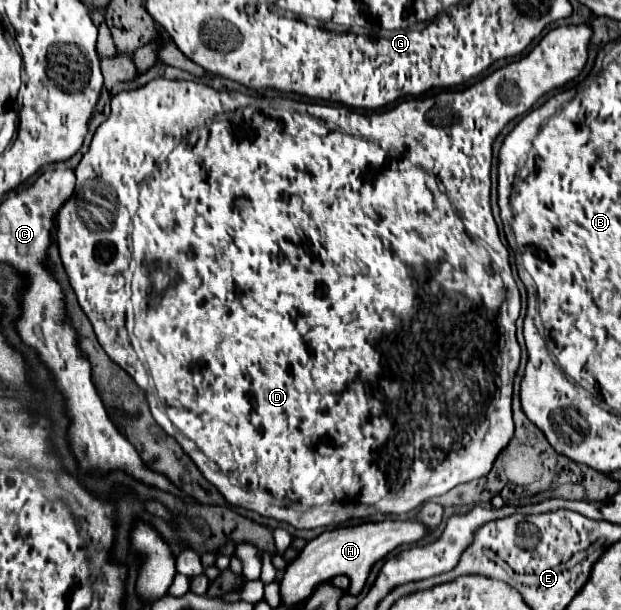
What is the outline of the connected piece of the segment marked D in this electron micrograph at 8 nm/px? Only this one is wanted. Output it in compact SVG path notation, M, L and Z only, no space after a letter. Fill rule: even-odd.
M588 25L550 29L526 57L496 69L466 89L440 91L424 99L405 99L394 109L374 113L360 113L342 104L318 101L302 103L284 97L260 99L238 91L216 91L208 85L184 79L154 79L144 87L112 97L110 117L96 129L88 153L76 167L76 191L58 213L56 243L60 259L102 349L144 389L156 423L180 443L202 475L232 505L290 523L296 529L316 529L374 513L408 513L460 483L484 477L492 469L494 459L514 435L512 381L521 358L515 325L520 315L520 292L512 275L508 249L498 237L490 209L492 143L516 115L524 115L542 95L562 87L584 69L588 41ZM100 185L110 187L108 191L116 195L116 213L102 213L94 219L94 213L88 211L88 215L82 217L80 207L88 203L82 203L78 189L98 191ZM134 209L136 217L132 223ZM228 399L230 439L226 437ZM208 433L214 433L214 439L208 439Z

